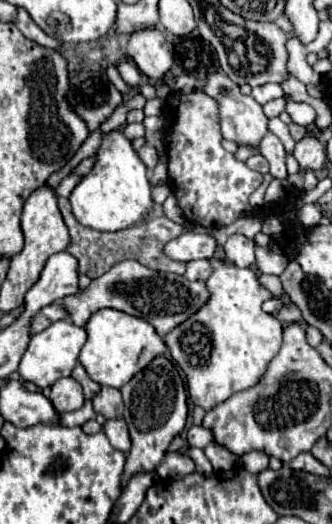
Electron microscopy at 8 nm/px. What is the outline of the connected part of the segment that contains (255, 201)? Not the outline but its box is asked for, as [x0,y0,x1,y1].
[250,174,272,208]

